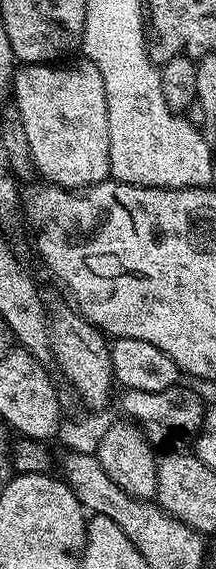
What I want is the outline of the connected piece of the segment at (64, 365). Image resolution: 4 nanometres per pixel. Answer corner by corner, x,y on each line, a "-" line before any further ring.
72,309
54,314
50,319
50,349
53,358
66,380
77,390
84,406
89,410
101,410
115,384
113,365
111,364
110,343
106,335
97,327
82,318

